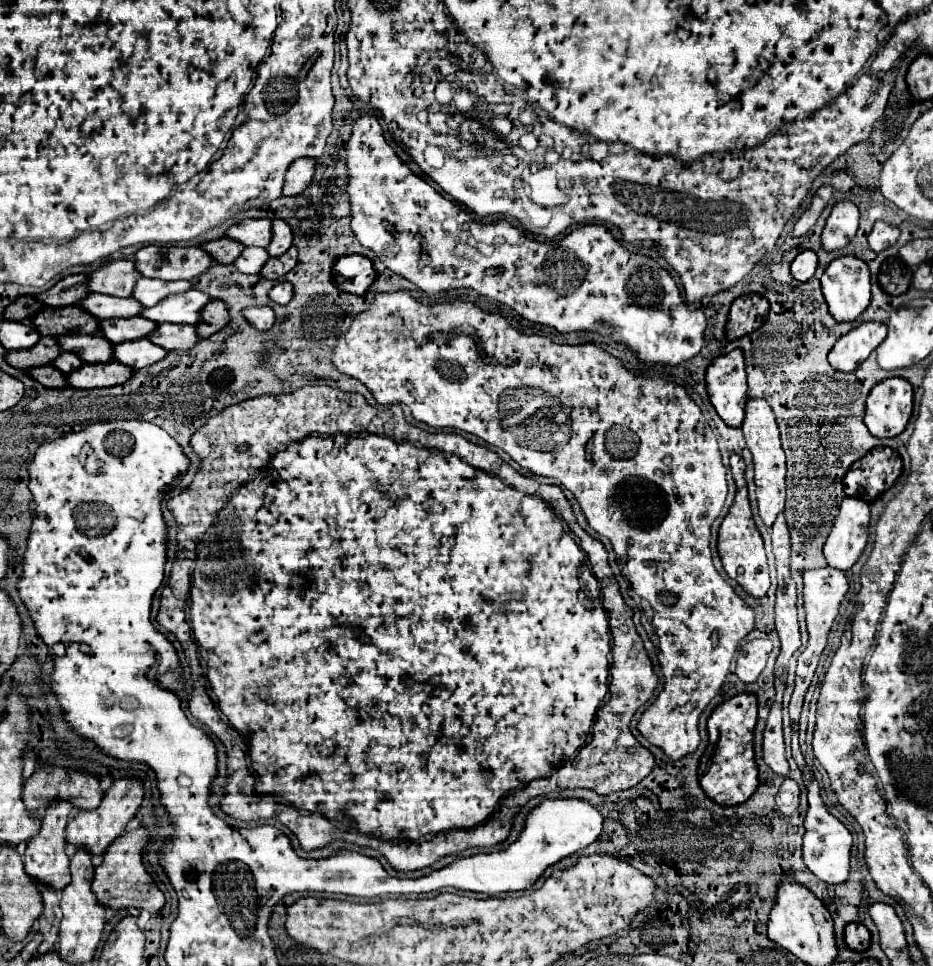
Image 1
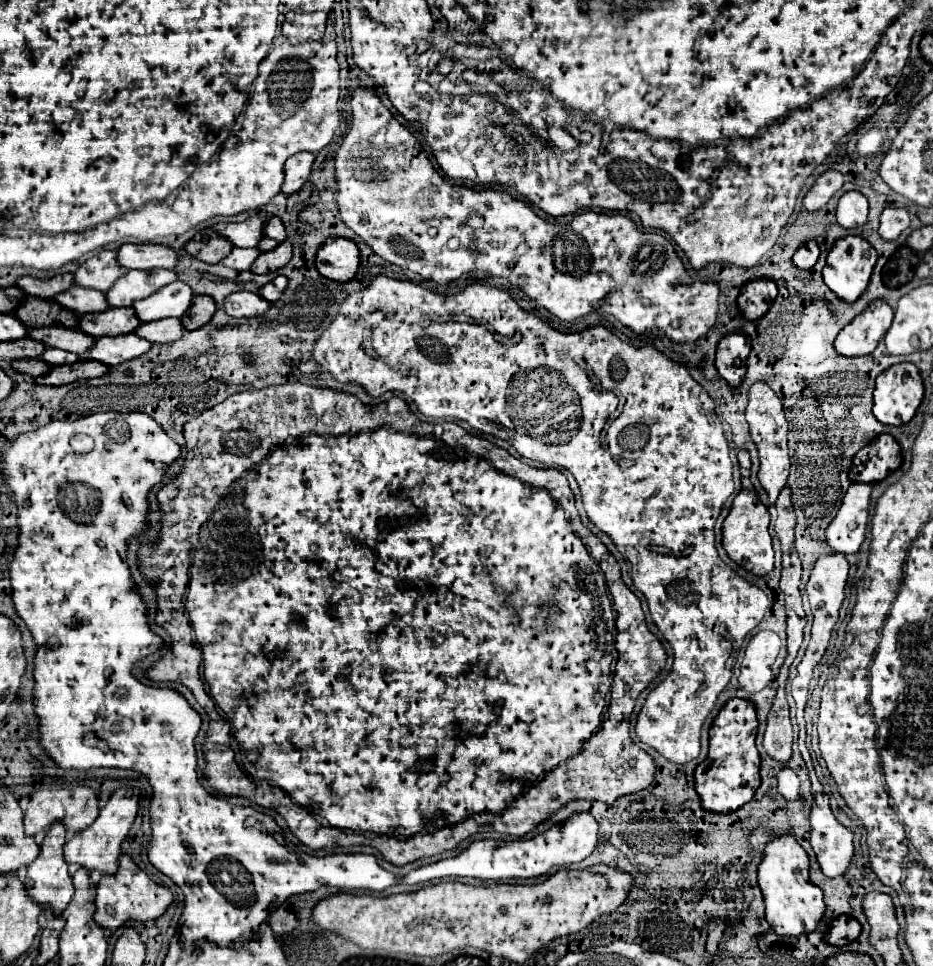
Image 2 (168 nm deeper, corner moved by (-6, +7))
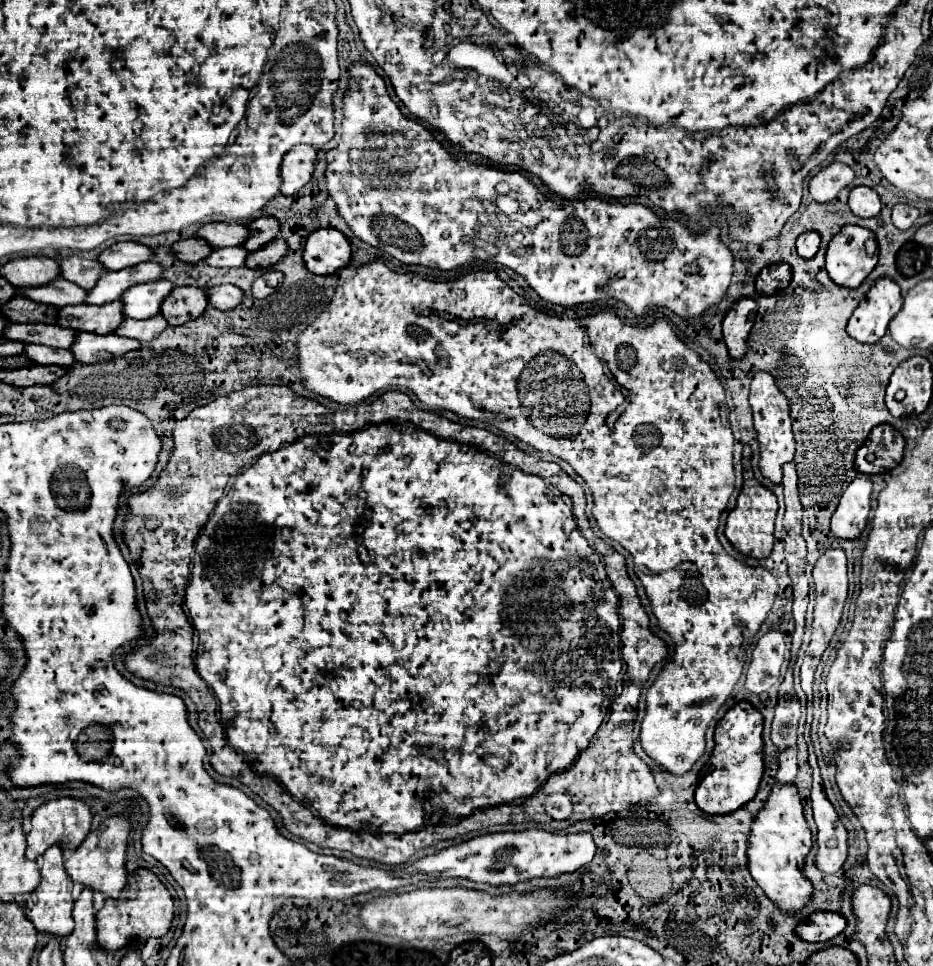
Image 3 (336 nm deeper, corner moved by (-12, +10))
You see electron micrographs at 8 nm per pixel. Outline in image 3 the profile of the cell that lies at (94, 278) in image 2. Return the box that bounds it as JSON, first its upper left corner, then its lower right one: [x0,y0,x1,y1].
[60,255,104,289]

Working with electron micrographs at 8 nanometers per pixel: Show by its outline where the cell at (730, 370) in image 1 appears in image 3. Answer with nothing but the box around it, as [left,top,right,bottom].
[722,297,756,359]

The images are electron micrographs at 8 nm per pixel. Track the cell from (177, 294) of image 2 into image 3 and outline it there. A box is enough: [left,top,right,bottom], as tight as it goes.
[120,281,172,319]

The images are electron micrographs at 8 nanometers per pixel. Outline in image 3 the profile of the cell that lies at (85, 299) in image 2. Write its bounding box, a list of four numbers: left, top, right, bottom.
[18,277,86,307]

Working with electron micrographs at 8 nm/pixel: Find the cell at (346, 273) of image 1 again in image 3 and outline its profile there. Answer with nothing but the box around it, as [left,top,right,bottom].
[302,229,350,275]

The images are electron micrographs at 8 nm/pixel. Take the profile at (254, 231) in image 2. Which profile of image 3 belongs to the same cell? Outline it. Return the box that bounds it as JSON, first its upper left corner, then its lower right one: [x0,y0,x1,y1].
[196,223,248,247]

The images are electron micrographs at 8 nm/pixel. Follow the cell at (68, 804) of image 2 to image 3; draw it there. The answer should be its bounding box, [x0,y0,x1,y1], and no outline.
[26,797,92,859]

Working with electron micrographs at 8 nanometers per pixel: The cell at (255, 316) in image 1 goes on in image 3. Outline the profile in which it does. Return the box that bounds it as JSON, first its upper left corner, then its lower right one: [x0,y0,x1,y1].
[204,285,244,311]

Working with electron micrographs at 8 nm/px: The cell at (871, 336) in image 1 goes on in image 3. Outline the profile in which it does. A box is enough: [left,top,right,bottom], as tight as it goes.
[848,277,902,343]

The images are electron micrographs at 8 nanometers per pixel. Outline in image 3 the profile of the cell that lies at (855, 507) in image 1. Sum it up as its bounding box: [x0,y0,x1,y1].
[832,475,872,539]

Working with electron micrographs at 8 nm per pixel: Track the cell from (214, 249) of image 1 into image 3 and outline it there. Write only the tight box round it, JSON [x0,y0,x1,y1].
[172,237,212,263]

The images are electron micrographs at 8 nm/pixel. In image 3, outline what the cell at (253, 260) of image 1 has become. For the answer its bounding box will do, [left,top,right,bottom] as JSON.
[204,247,248,267]

